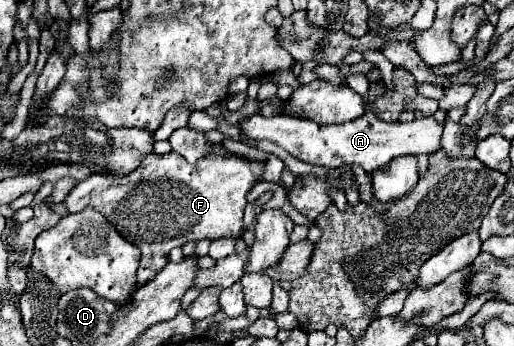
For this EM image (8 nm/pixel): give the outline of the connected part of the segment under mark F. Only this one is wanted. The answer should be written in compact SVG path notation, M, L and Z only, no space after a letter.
M175 151L165 155L151 153L127 175L89 175L67 195L65 207L69 213L95 207L127 241L141 249L141 265L135 283L135 289L139 289L167 265L173 247L183 247L189 241L197 243L201 239L241 237L247 193L261 181L263 169L265 161L235 153L211 153L197 163L187 163Z

